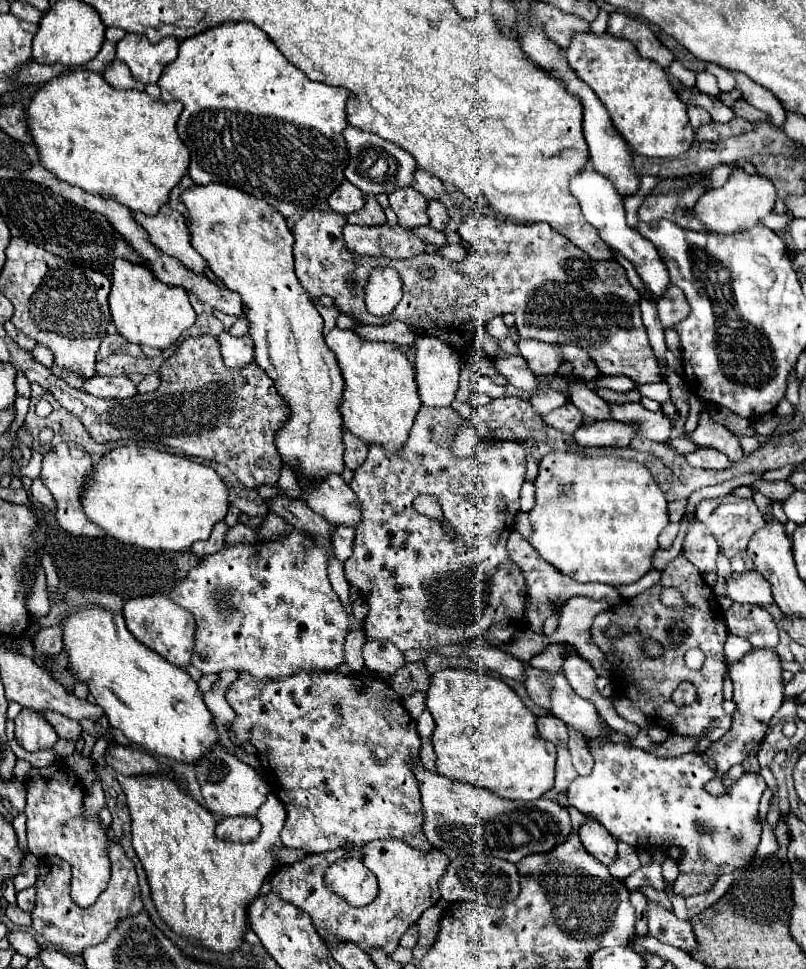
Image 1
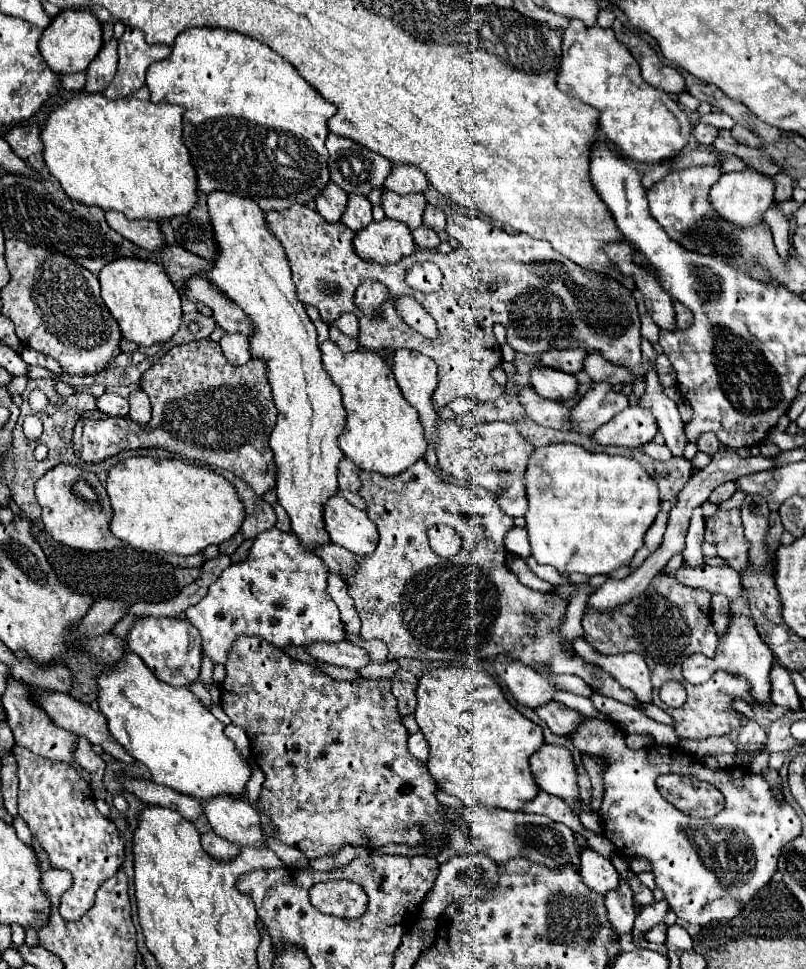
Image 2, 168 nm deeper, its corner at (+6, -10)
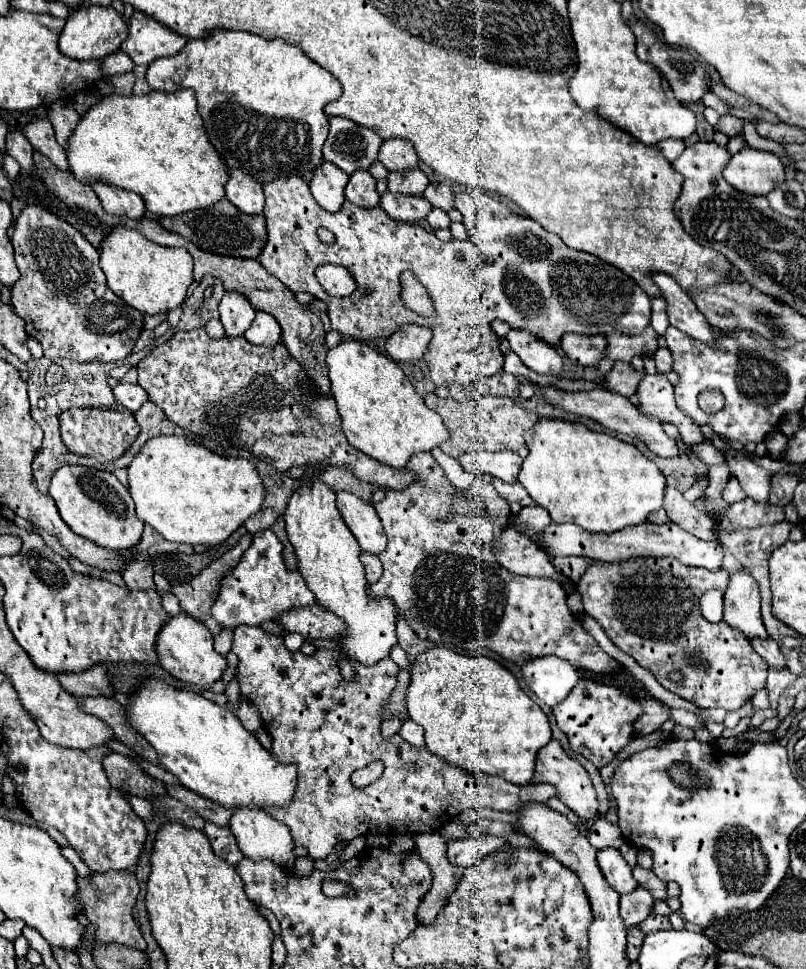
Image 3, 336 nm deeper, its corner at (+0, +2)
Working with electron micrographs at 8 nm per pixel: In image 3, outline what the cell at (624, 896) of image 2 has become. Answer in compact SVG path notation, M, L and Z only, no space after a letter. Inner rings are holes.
M636 887L632 893L626 893L620 897L620 917L626 925L626 929L632 929L634 925L642 923L652 909L652 895L644 887Z

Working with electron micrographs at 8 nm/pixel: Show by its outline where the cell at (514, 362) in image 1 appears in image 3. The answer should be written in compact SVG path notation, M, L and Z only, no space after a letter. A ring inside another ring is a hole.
M542 387L546 399L564 409L564 411L570 411L570 413L576 413L576 415L586 415L586 417L592 417L596 419L600 425L604 425L606 429L612 429L616 433L624 433L628 437L636 437L638 441L642 441L654 455L658 457L674 457L680 453L680 445L676 439L668 437L662 429L662 423L660 421L654 421L654 417L646 417L646 415L640 415L638 413L638 407L634 407L626 397L622 395L616 395L616 393L610 393L610 391L602 391L602 389L594 389L594 391L580 391L580 393L566 393L566 391L560 391L556 387Z

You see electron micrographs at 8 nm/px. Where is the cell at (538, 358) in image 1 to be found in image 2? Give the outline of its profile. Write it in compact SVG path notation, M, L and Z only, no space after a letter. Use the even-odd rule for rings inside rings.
M552 349L552 351L544 351L540 355L540 363L544 367L552 367L564 373L576 373L582 369L582 361L584 361L586 353L580 349Z

